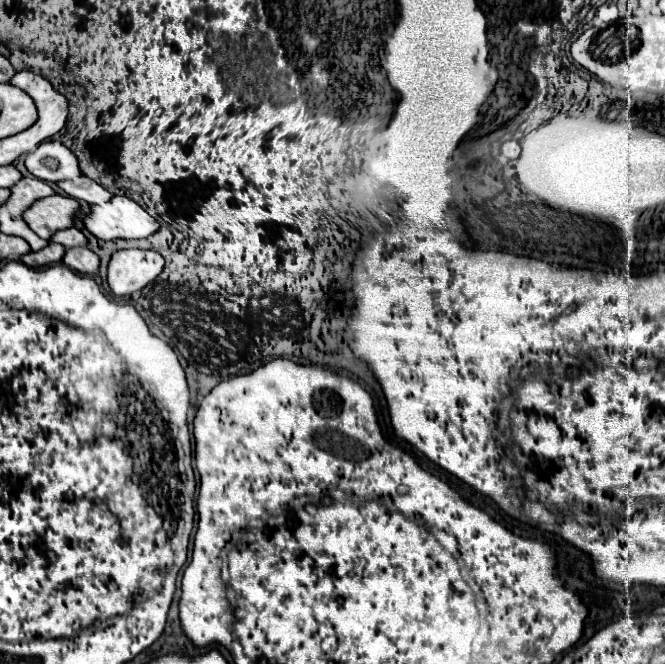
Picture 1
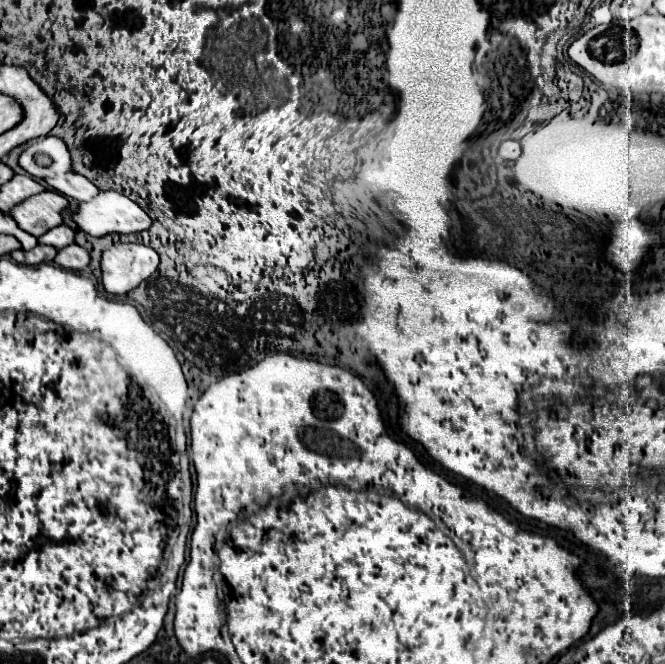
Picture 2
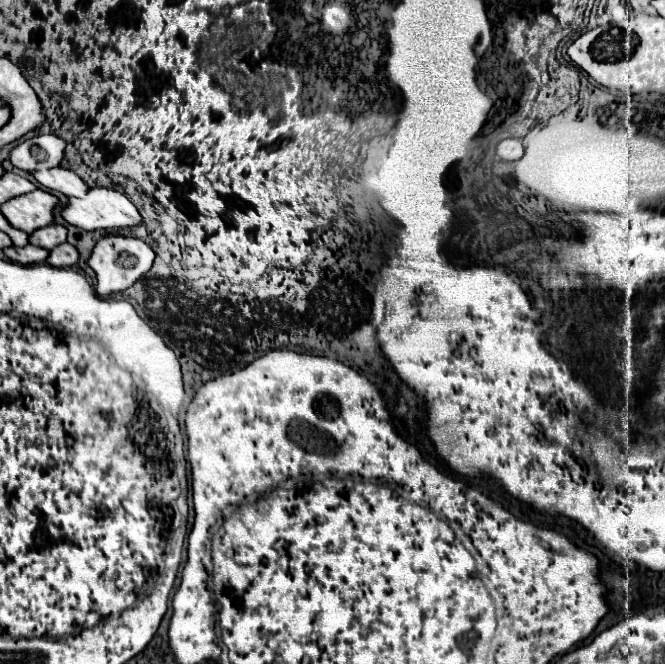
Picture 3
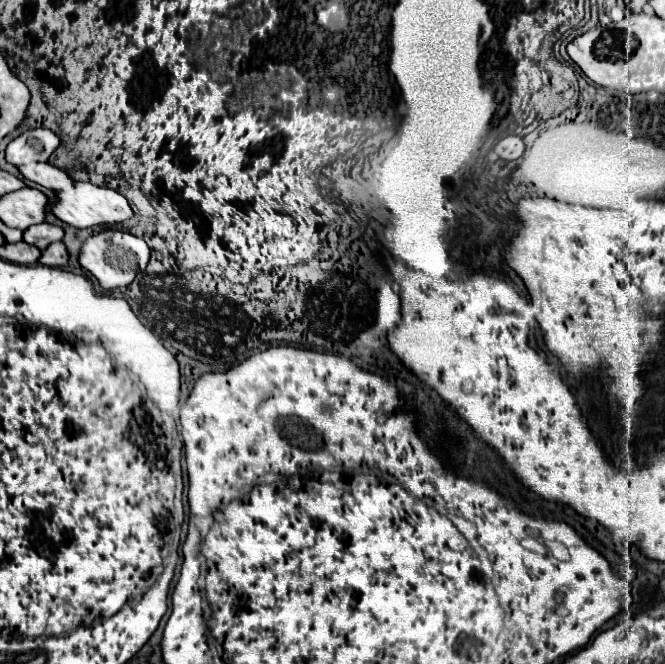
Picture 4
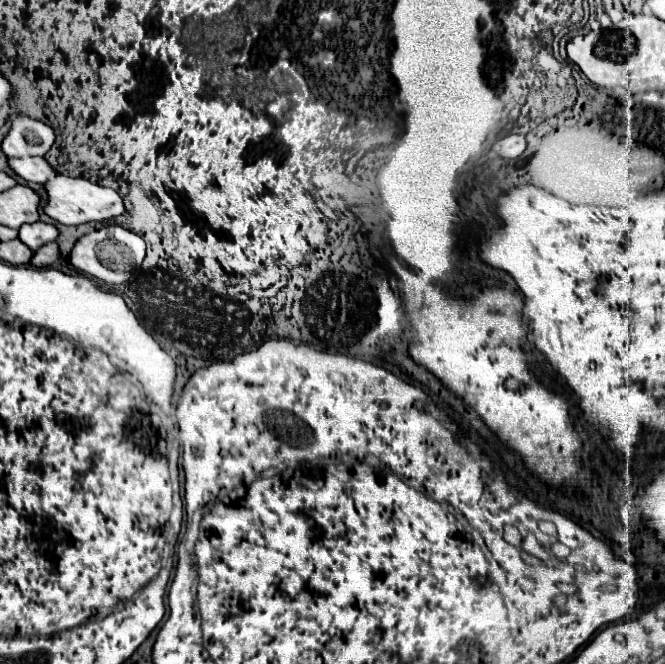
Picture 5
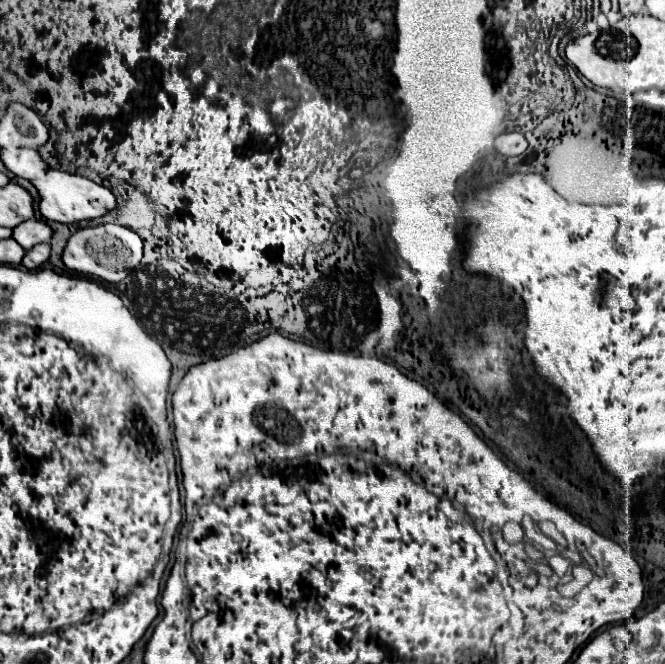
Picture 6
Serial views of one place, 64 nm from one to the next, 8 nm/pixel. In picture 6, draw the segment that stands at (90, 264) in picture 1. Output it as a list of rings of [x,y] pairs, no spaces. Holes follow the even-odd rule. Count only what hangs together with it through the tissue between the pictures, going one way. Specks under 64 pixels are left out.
[[[36,244],[36,248],[30,248],[24,254],[22,266],[28,270],[36,270],[48,262],[48,256],[50,256],[50,244]]]

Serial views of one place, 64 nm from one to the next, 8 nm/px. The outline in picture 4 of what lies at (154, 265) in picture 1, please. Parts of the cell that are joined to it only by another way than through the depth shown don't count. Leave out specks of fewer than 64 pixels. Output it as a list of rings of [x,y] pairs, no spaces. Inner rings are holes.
[[[102,230],[94,236],[90,236],[78,254],[78,264],[88,270],[104,290],[114,290],[120,286],[128,286],[138,272],[142,272],[146,268],[150,260],[150,248],[146,246],[146,242],[130,232],[124,230]]]

